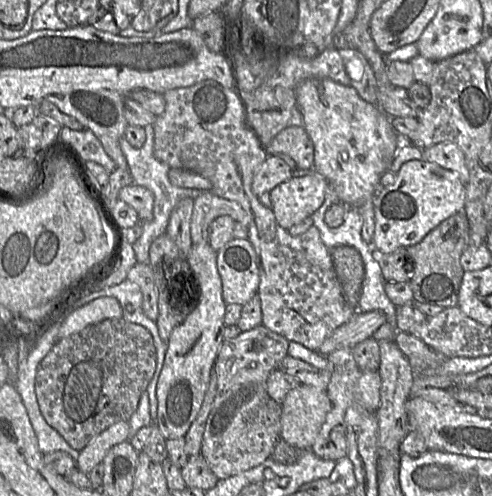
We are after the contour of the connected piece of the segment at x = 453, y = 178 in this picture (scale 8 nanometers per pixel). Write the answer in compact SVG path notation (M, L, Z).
M410 160L396 173L393 185L374 198L375 227L372 246L384 253L419 243L439 224L464 209L466 186L458 174L425 160Z

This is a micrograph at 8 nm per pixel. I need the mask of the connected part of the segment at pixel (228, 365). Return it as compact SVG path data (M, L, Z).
M263 325L242 331L233 339L223 340L217 352L213 372L217 377L217 392L205 423L200 454L207 461L212 472L220 479L226 479L240 472L258 466L271 456L280 439L280 407L266 390L269 374L278 368L287 355L289 341Z

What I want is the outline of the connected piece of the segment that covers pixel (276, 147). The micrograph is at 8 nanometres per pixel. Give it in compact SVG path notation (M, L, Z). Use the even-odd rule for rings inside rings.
M290 126L280 131L267 150L272 154L286 154L296 163L297 169L313 170L314 146L303 126Z

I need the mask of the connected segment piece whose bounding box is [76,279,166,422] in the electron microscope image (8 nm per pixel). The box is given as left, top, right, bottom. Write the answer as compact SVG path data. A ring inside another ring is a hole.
M126 279L115 286L104 288L101 291L93 292L92 294L88 295L83 301L76 304L76 308L79 308L100 297L116 298L119 301L123 311L122 319L143 326L152 335L156 348L157 360L156 369L151 381L147 386L146 392L149 396L150 414L153 422L157 414L158 402L156 397L156 388L161 370L164 365L166 344L160 337L156 321L149 319L143 312L143 296L140 287L137 284Z

